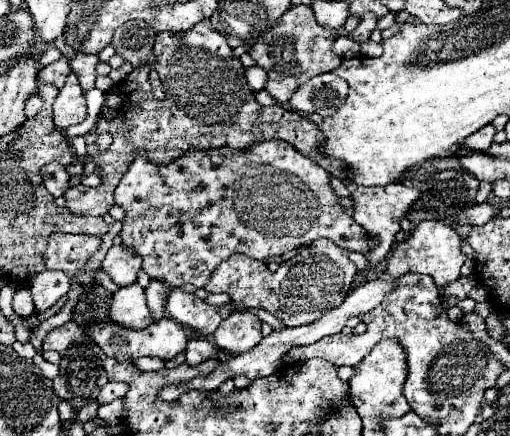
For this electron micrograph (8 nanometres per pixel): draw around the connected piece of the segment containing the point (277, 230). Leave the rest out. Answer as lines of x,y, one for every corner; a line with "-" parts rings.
284,140
260,142
248,150
194,150
166,166
156,166
146,158
136,158
114,190
114,200
126,212
120,232
122,244
142,256
142,270
150,278
162,280
172,288
186,282
204,288
220,262
236,252
254,260
264,260
306,246
316,238
328,238
350,252
368,254
376,248
376,240
372,240
368,232
364,232
364,228
338,204
338,196
330,186
330,174

